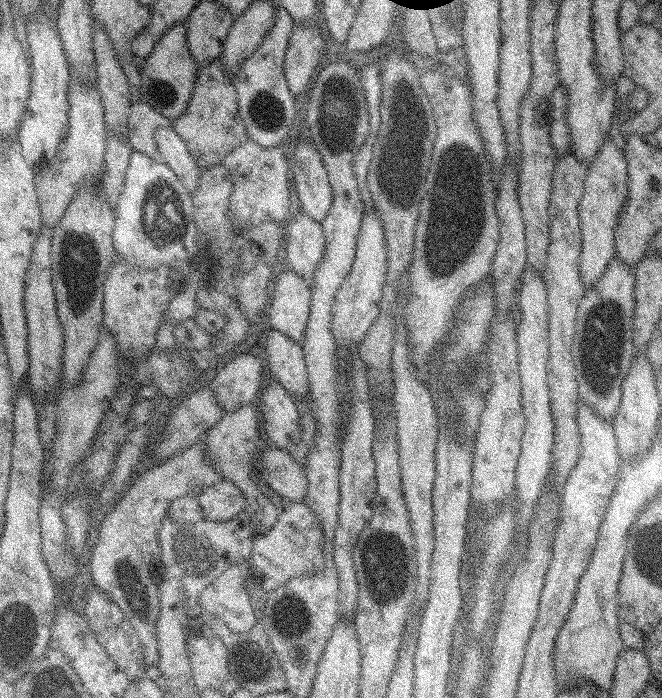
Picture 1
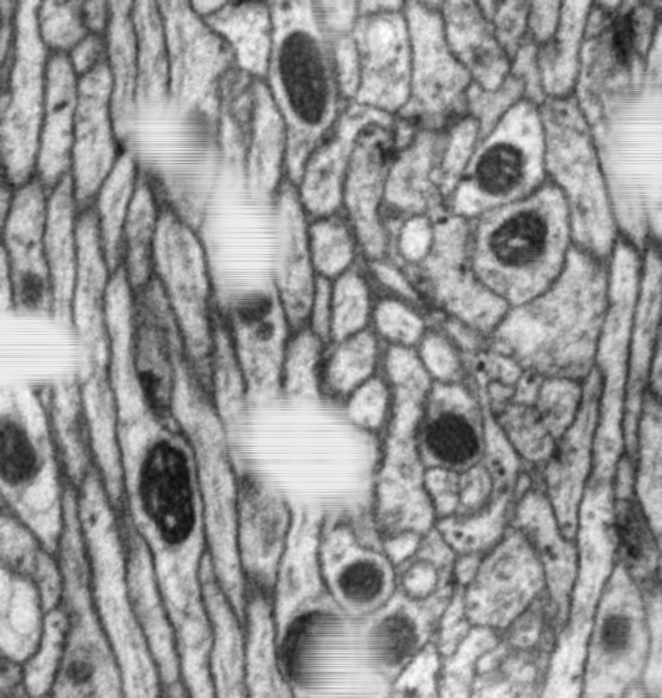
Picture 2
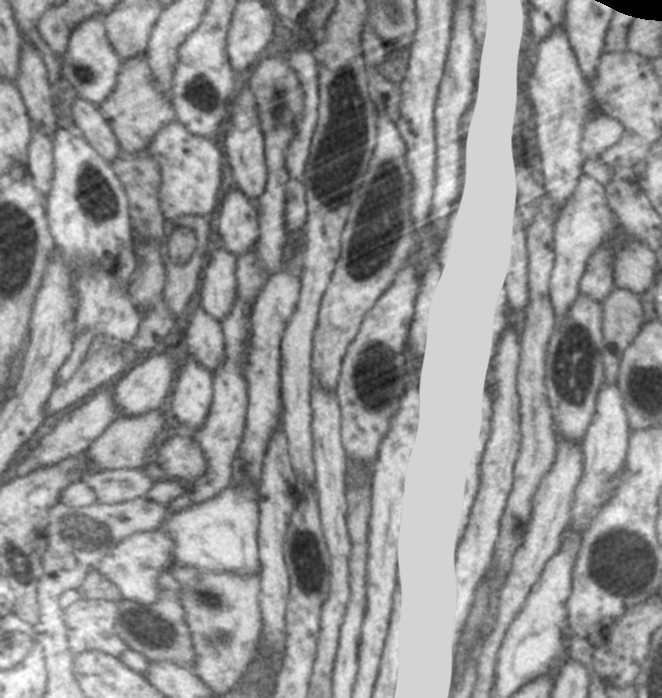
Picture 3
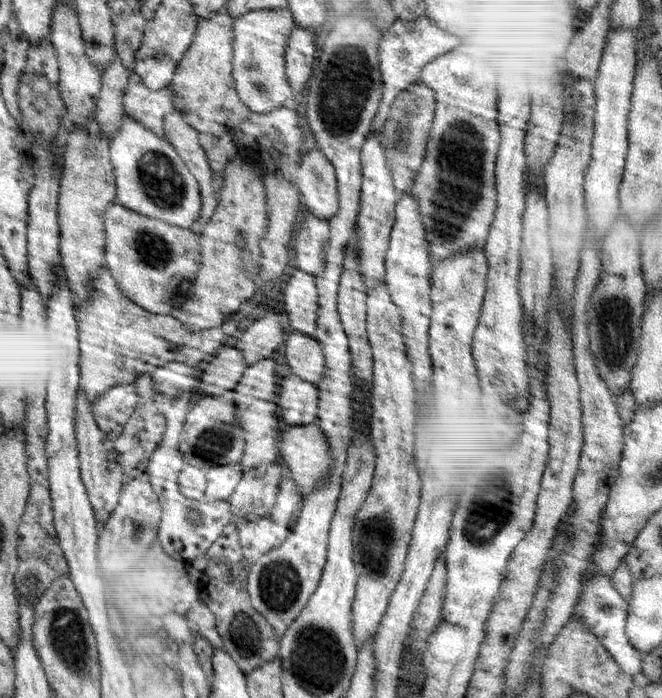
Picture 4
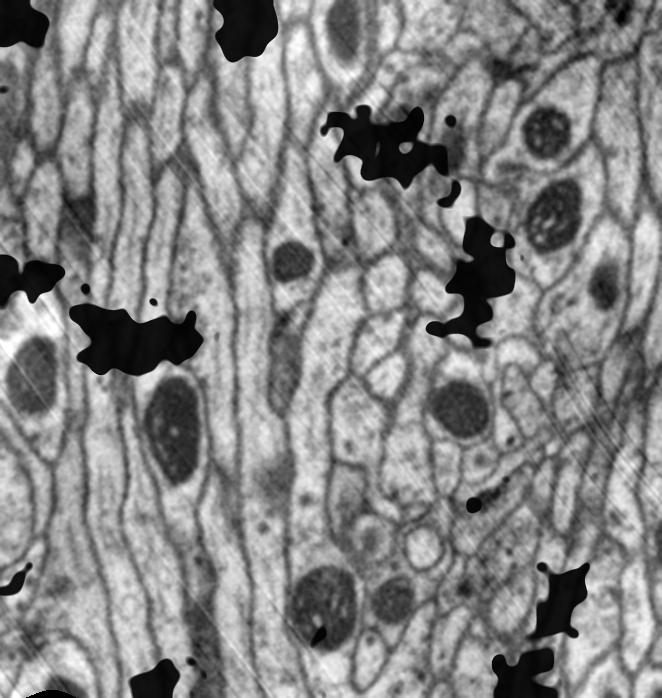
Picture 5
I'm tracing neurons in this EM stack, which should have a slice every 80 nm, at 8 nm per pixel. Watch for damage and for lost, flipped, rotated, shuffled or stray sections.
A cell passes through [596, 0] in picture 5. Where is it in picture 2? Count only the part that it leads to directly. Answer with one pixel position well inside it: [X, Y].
[526, 63]

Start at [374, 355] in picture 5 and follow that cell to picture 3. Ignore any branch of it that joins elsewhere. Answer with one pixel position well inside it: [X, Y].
[204, 339]

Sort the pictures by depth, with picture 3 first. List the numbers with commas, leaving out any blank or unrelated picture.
3, 1, 4, 2, 5

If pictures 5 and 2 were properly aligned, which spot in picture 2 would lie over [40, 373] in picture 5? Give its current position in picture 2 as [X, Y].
[21, 443]

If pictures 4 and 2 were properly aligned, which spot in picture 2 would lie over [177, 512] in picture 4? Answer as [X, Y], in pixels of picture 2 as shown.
[489, 513]

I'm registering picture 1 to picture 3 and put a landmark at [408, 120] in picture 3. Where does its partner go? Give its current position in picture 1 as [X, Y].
[470, 116]

